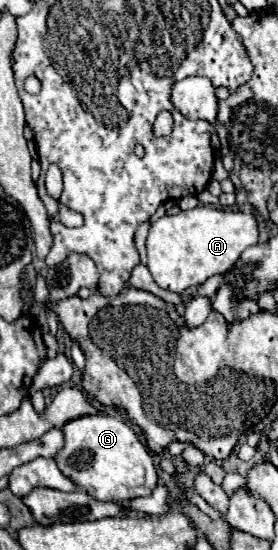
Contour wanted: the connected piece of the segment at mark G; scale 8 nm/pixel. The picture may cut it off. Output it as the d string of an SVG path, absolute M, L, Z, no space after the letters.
M88 415L76 417L62 427L64 447L54 455L58 469L70 477L78 489L84 489L98 501L130 501L146 497L156 487L156 467L146 445L134 433L134 427L120 417Z

